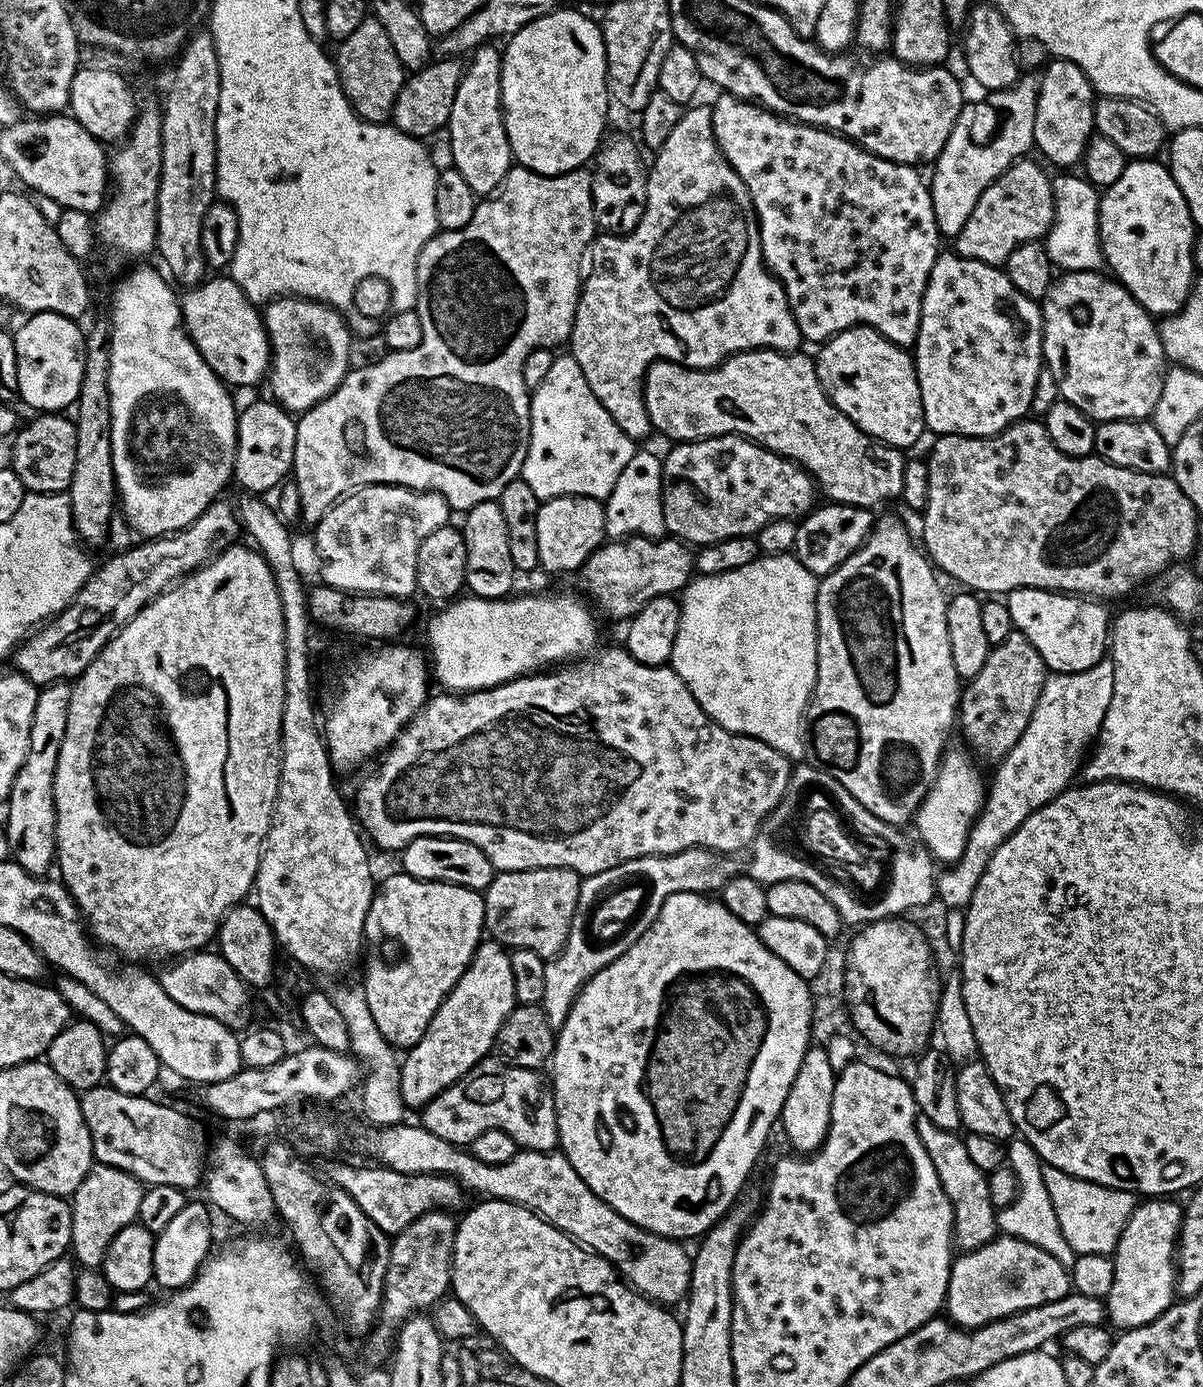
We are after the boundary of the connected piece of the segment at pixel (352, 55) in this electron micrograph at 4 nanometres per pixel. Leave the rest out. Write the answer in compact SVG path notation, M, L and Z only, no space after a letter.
M370 14L350 33L350 38L339 41L337 48L340 49L334 52L336 73L356 115L368 124L389 123L394 102L406 82L406 69L398 54L394 54L386 26Z

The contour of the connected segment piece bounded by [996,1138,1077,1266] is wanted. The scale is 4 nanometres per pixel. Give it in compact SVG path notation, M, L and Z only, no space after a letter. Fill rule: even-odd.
M1013 1138L1006 1144L1006 1164L1014 1170L1018 1178L1018 1198L1010 1202L1010 1206L999 1209L996 1214L997 1229L1005 1236L1013 1236L1022 1242L1030 1242L1038 1246L1038 1250L1046 1250L1058 1262L1070 1266L1077 1258L1076 1252L1066 1242L1062 1234L1062 1226L1058 1226L1058 1214L1054 1214L1054 1202L1050 1202L1050 1194L1046 1194L1046 1182L1042 1182L1044 1164L1030 1145L1023 1138Z

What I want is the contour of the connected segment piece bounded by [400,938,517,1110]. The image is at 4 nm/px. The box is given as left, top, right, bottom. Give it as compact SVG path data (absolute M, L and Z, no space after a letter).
M485 939L472 955L468 968L458 978L458 982L448 991L448 997L438 1006L434 1018L428 1024L428 1029L413 1048L407 1049L400 1065L400 1085L402 1098L409 1109L423 1109L442 1090L446 1090L454 1082L458 1082L465 1074L471 1072L477 1064L485 1059L487 1052L491 1053L496 1046L496 1035L502 1022L516 1007L514 994L514 974L510 971L509 949L496 943L495 940Z

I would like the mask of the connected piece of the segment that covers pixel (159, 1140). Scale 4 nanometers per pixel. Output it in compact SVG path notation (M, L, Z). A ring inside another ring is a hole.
M109 1086L79 1093L95 1163L120 1168L145 1186L161 1184L191 1190L206 1172L204 1132L186 1113L150 1097L131 1096Z

